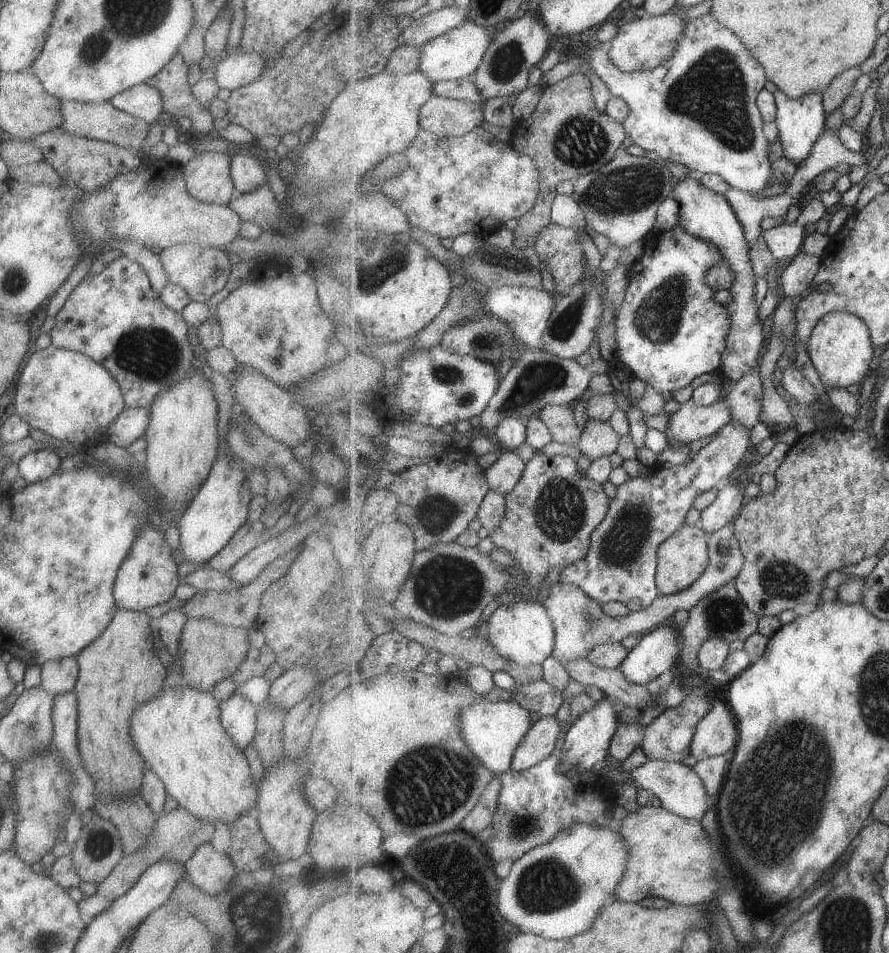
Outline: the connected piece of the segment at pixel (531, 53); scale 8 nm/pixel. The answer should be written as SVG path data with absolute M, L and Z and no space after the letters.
M537 12L522 13L517 20L496 32L479 70L471 76L484 101L495 96L516 97L529 86L529 70L545 58L547 48L550 48L549 34L547 26L543 24Z

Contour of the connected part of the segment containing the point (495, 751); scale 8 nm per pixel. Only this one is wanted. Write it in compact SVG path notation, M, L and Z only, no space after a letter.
M479 700L465 708L465 712L461 712L461 734L469 748L473 750L473 754L481 760L481 764L485 764L485 768L489 768L493 774L500 775L512 768L513 756L521 746L521 740L533 728L529 713L530 711L517 701Z

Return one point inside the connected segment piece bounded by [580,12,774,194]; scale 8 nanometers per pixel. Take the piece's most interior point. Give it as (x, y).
(700, 108)

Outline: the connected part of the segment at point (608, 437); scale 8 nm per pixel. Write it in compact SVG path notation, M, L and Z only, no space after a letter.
M588 420L583 430L577 448L591 461L611 456L621 442L621 435L613 430L609 421Z

